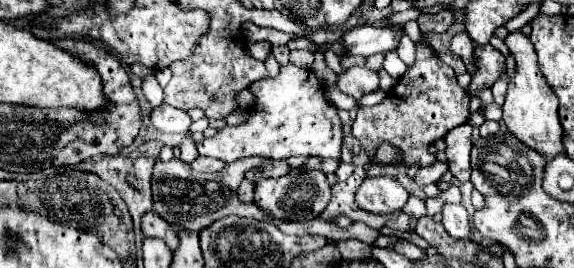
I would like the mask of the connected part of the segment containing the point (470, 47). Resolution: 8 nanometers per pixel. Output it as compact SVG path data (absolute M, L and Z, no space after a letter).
M468 32L454 34L454 38L450 40L450 50L452 50L456 56L462 56L462 60L464 60L466 66L468 66L468 72L472 72L472 52L474 52L474 44L472 44Z

